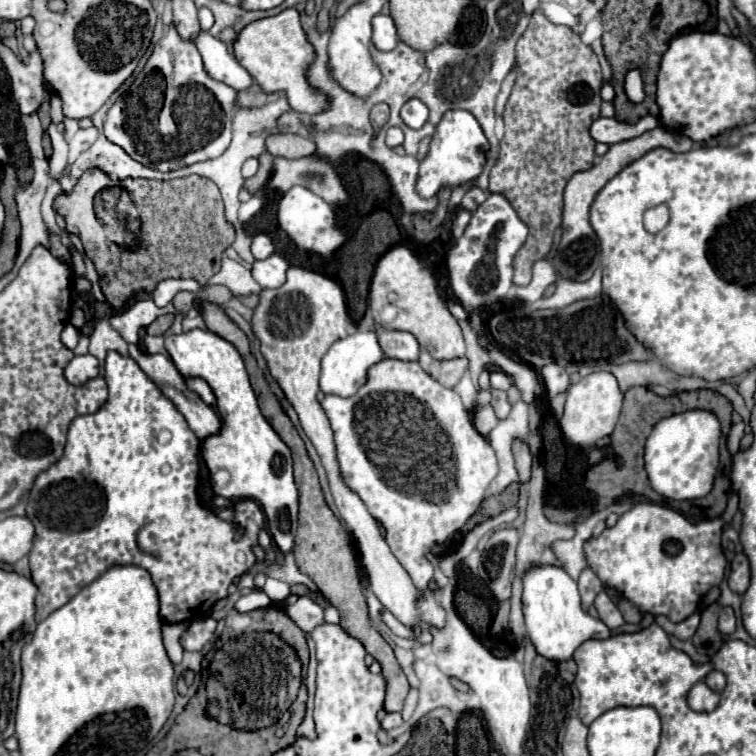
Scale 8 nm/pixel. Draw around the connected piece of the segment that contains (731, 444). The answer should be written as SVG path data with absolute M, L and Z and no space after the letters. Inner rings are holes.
M735 423L735 425L731 427L729 437L727 437L727 447L729 447L729 451L731 451L733 455L739 451L739 441L741 441L741 437L743 437L743 423Z

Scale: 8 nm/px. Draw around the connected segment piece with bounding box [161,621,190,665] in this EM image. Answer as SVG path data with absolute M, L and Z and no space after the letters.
M185 621L183 623L164 623L161 629L163 644L169 659L173 665L179 665L181 659L183 659L183 647L179 643L179 637L184 633L184 623L190 623Z

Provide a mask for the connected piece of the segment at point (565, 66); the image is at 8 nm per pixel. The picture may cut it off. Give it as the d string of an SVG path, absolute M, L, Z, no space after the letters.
M539 9L535 11L535 15L531 15L531 23L517 43L517 67L517 81L503 111L505 135L501 139L499 161L489 175L489 191L503 193L515 207L521 221L529 227L529 237L513 261L513 283L527 285L531 281L533 263L549 255L553 245L553 233L561 225L563 189L567 181L571 179L571 175L587 171L593 165L595 141L589 135L589 125L599 117L601 111L599 89L603 75L593 49L585 45L573 29L551 23Z

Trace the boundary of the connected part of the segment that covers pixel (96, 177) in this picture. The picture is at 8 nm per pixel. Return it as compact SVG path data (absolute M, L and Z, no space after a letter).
M91 169L77 181L71 195L59 195L55 201L55 211L65 219L65 231L75 233L83 241L83 249L99 273L99 285L111 309L121 309L129 303L129 297L137 295L139 291L151 291L157 287L157 283L171 277L191 277L205 287L211 275L219 271L223 251L235 239L233 227L229 227L229 223L225 221L223 201L215 183L199 175L173 181L125 179L121 185L129 189L129 195L137 209L143 209L143 245L137 251L121 251L119 247L115 247L103 235L101 222L93 211L95 195L111 185L117 183L107 173L103 173L101 169Z

